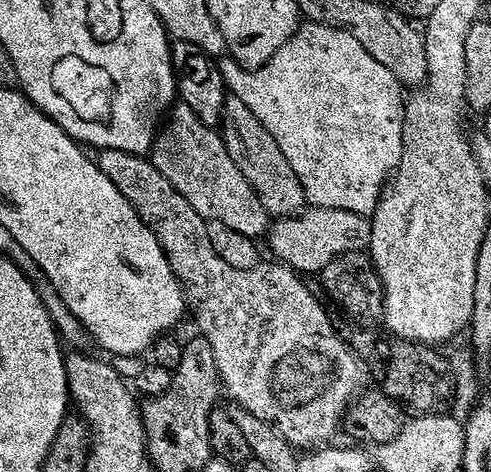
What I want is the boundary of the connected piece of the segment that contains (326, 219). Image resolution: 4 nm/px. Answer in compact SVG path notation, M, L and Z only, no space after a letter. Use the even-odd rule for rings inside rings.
M310 206L298 216L279 219L268 233L270 248L277 259L299 274L321 274L336 258L353 252L366 252L370 247L373 223L348 210Z

